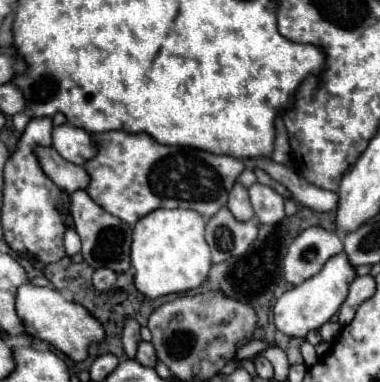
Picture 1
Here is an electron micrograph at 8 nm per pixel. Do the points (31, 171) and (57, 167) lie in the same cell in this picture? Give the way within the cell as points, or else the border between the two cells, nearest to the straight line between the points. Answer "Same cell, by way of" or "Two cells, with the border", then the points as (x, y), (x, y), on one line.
Two cells, with the border (52, 146), (38, 145), (33, 150), (34, 155), (37, 157), (45, 176), (48, 176), (61, 190), (64, 190), (69, 195)

